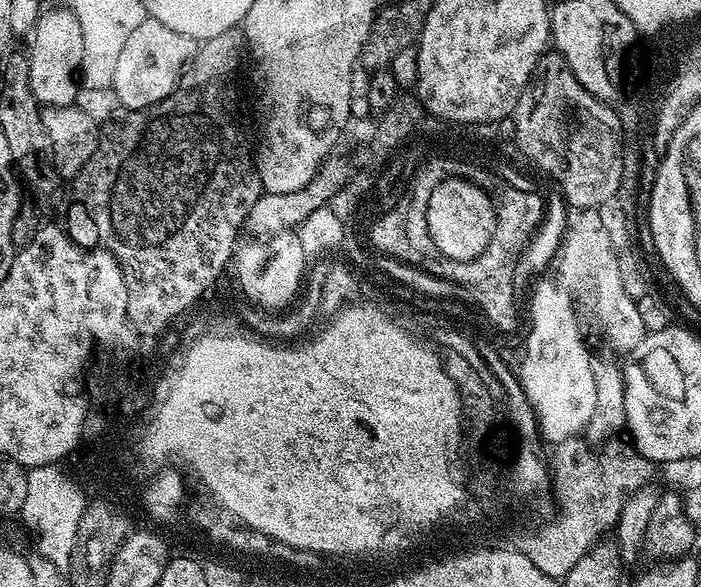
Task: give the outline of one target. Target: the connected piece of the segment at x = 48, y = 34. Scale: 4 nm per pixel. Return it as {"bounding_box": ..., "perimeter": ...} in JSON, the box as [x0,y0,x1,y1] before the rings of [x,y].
{"bounding_box":[26,6,84,106],"perimeter":[[[61,6],[61,8],[52,8],[43,13],[40,16],[36,26],[34,27],[34,31],[31,33],[32,36],[32,49],[26,52],[28,58],[28,65],[30,66],[30,90],[35,94],[36,100],[41,106],[47,106],[53,104],[54,106],[66,106],[67,104],[76,104],[78,98],[76,98],[76,76],[78,80],[78,73],[81,71],[82,65],[84,63],[84,39],[82,38],[82,26],[78,22],[78,18],[76,17],[76,13],[72,11],[71,8],[67,6]]]}

